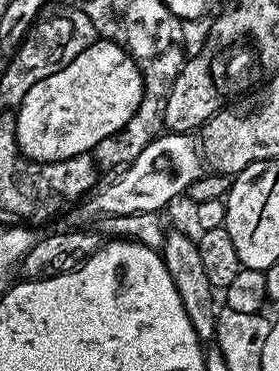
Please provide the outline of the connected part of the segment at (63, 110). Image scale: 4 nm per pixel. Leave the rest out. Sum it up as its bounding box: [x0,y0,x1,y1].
[16,39,142,163]

